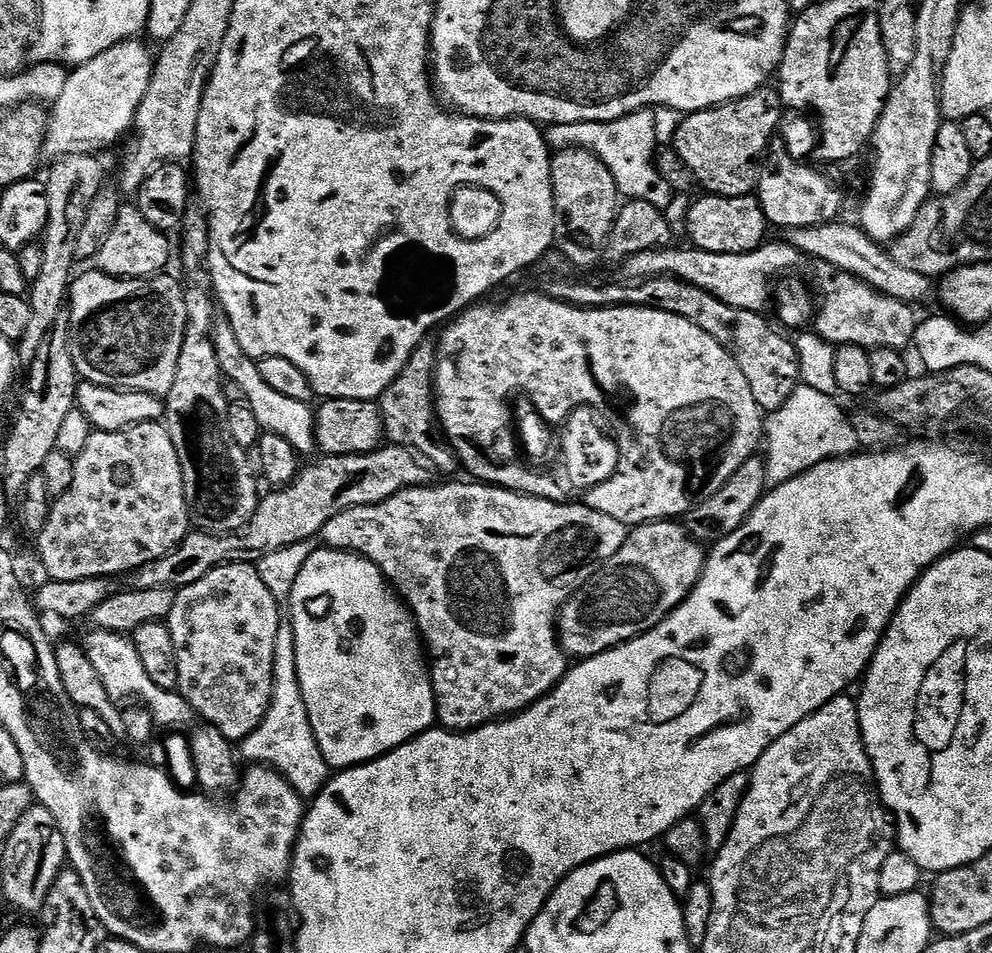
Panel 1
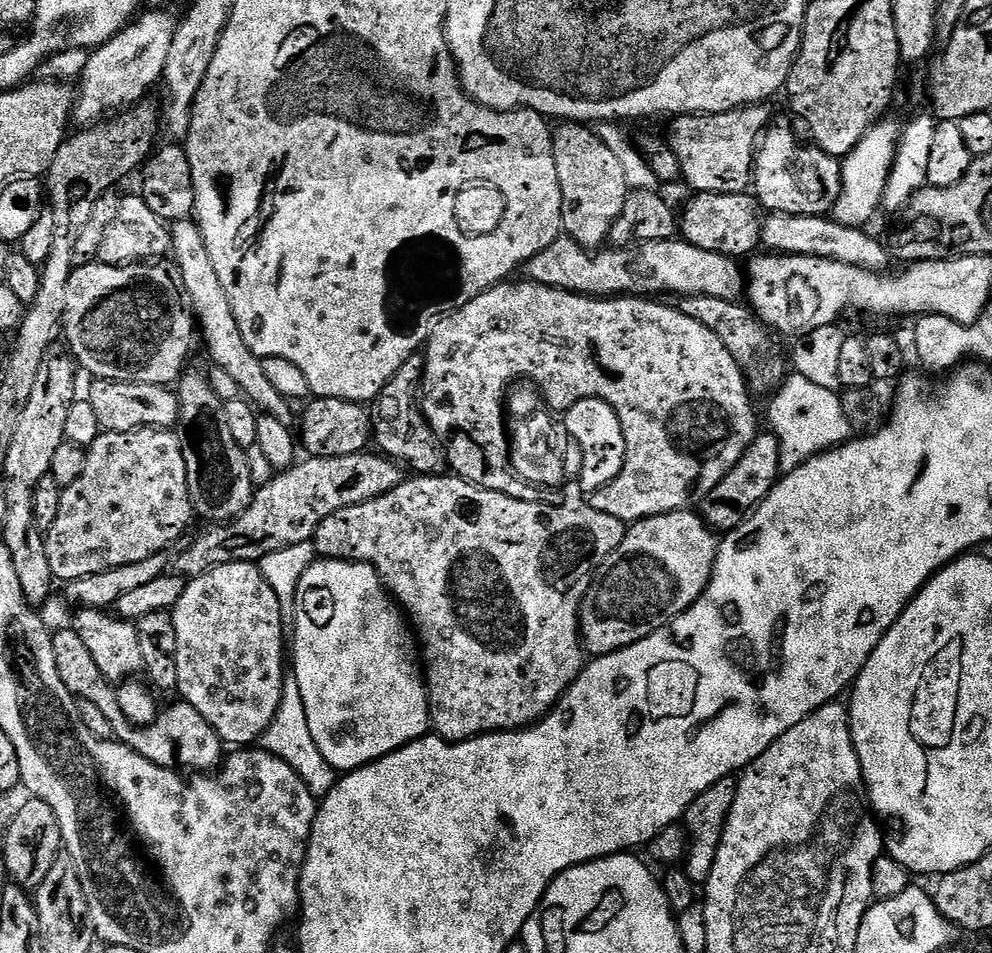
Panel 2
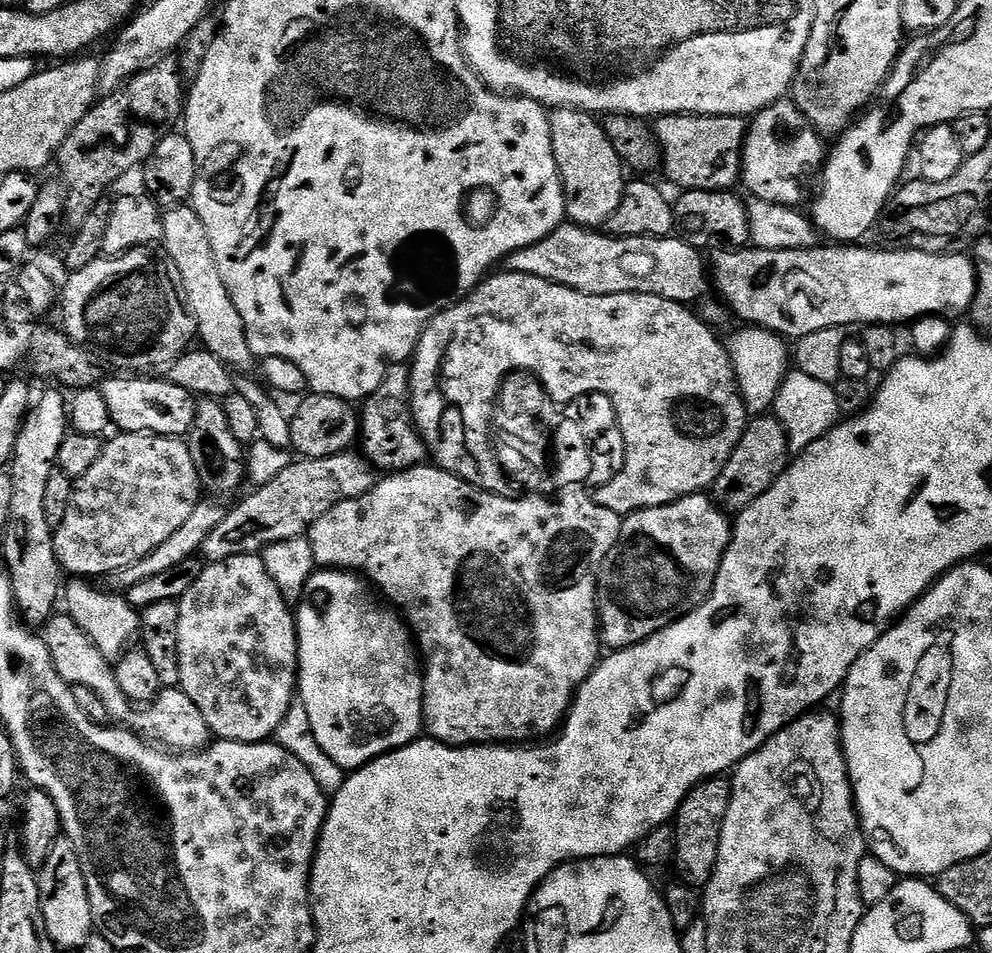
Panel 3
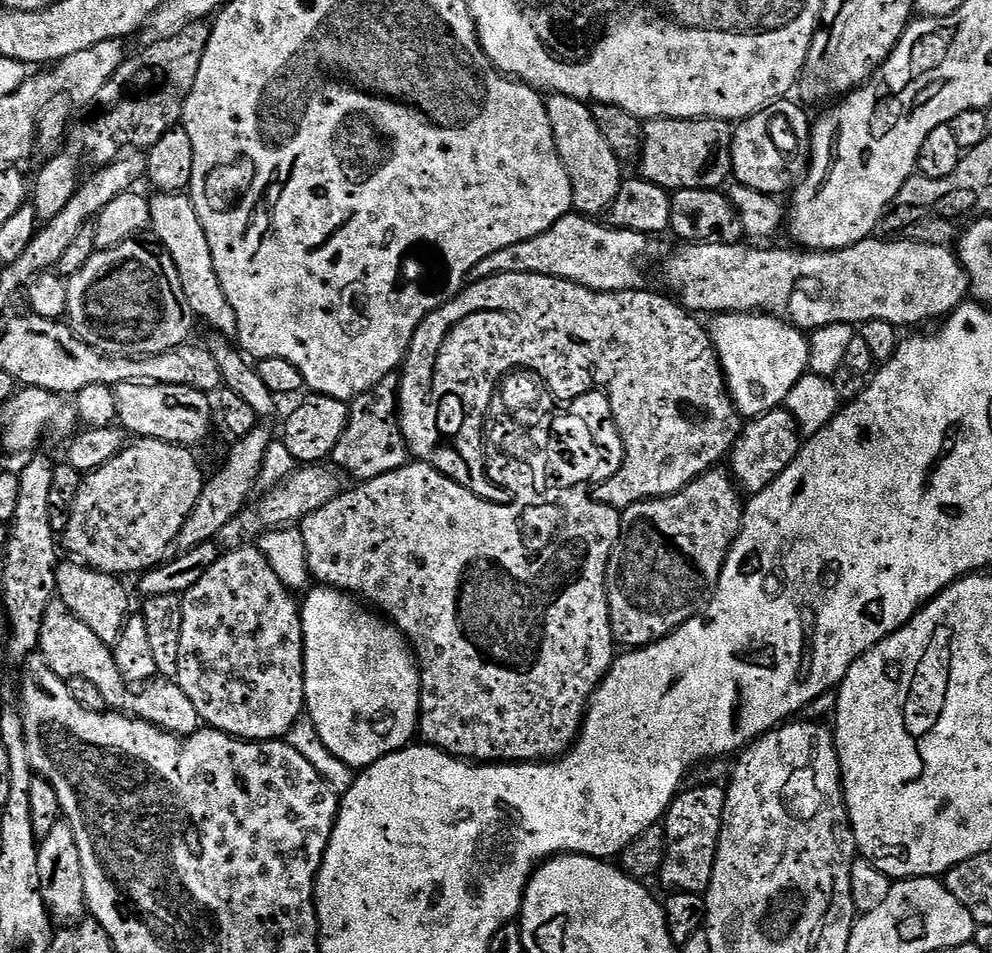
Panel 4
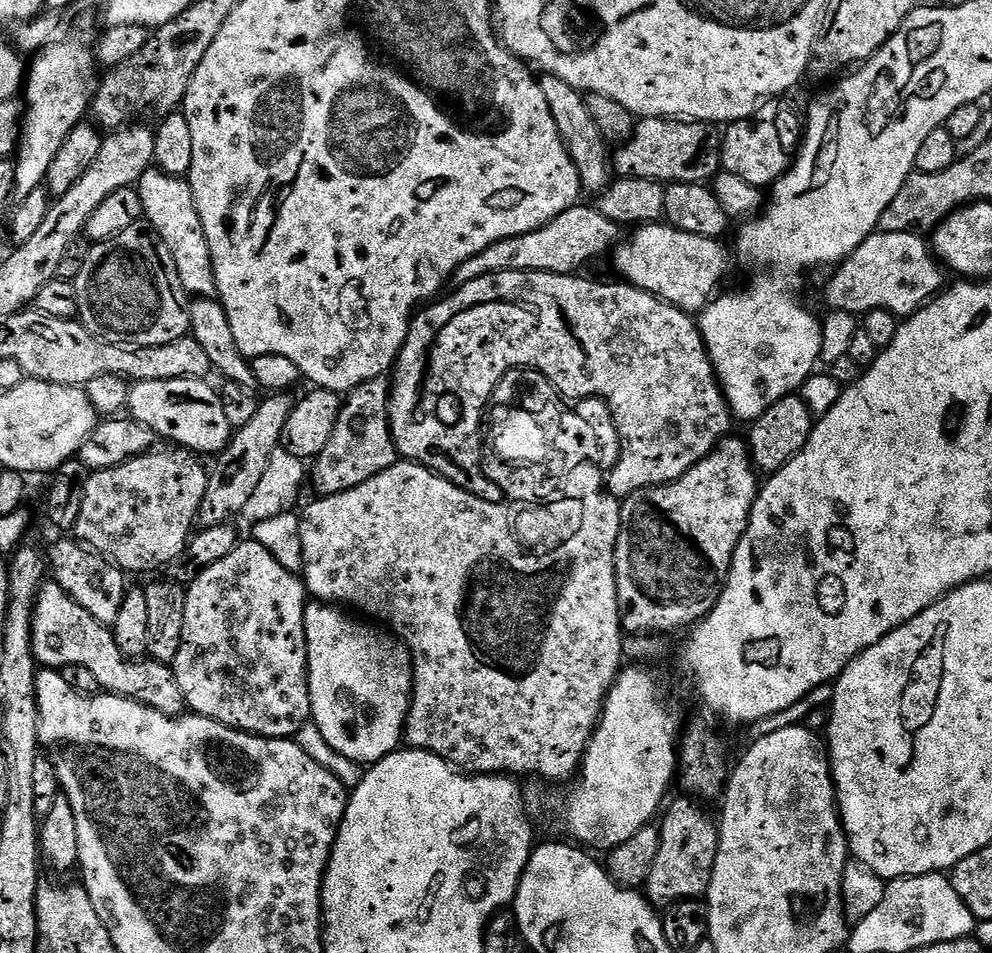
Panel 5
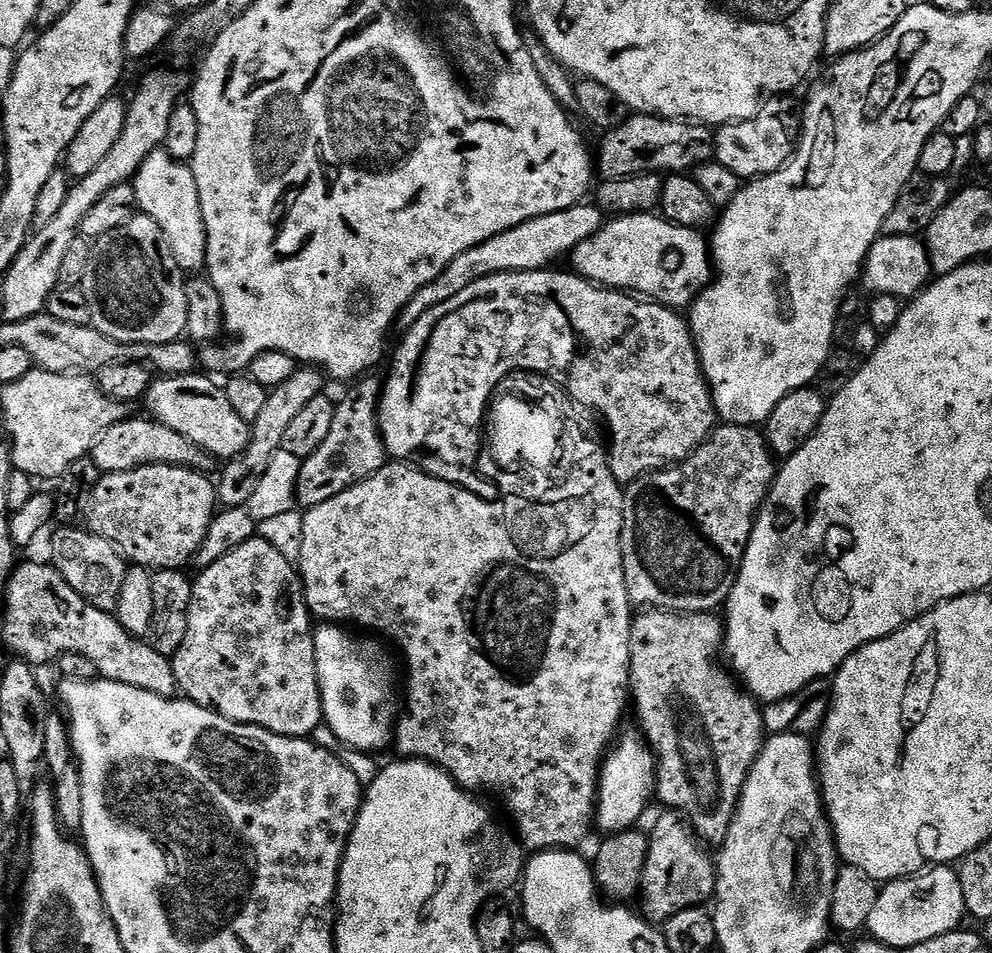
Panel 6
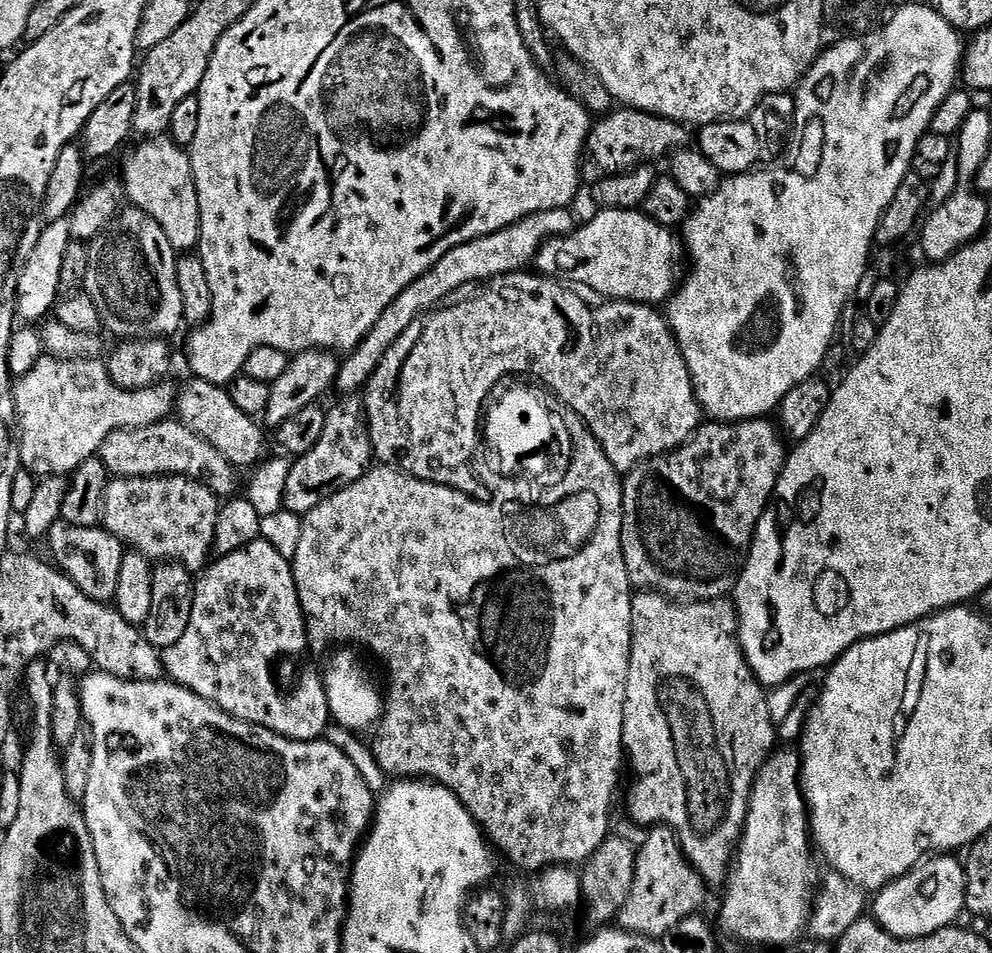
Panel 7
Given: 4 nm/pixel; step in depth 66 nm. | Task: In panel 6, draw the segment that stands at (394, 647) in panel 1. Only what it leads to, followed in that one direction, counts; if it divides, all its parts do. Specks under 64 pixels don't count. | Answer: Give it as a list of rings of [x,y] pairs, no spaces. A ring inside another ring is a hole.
[[[336,622],[321,623],[314,632],[316,673],[324,707],[323,723],[326,728],[328,724],[329,730],[346,747],[357,748],[360,754],[376,754],[372,752],[387,744],[389,747],[394,736],[394,721],[398,715],[396,668],[392,665],[393,653],[388,653],[379,639],[355,636],[352,632],[355,631]]]

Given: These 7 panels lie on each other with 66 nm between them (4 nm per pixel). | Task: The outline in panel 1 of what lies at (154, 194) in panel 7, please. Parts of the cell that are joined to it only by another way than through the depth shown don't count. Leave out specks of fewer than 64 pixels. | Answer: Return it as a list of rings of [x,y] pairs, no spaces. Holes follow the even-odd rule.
[[[217,319],[216,325],[212,328],[212,342],[214,354],[218,354],[218,366],[224,372],[225,381],[233,380],[238,382],[246,393],[246,403],[250,410],[254,410],[254,418],[258,418],[258,426],[265,432],[278,434],[278,438],[286,438],[290,446],[301,454],[307,452],[315,453],[316,447],[316,417],[313,409],[308,404],[294,402],[294,398],[286,398],[279,392],[273,390],[269,384],[262,379],[262,370],[258,361],[238,342],[238,334],[228,325],[227,319]]]

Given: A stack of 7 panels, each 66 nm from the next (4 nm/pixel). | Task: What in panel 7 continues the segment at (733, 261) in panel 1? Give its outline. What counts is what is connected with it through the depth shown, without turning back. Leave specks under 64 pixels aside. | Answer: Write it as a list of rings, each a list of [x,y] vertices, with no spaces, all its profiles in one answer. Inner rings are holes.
[[[571,207],[555,208],[523,216],[518,222],[502,230],[474,238],[470,242],[462,242],[462,246],[454,246],[450,254],[442,254],[433,268],[426,270],[422,278],[410,282],[410,286],[406,286],[406,290],[402,290],[402,294],[398,294],[398,298],[394,298],[390,306],[386,306],[382,318],[374,322],[366,338],[362,338],[360,345],[343,357],[335,391],[340,396],[363,393],[368,386],[368,379],[374,374],[374,370],[378,370],[378,362],[382,362],[382,358],[386,358],[386,350],[390,350],[390,346],[394,346],[394,342],[398,342],[398,338],[406,334],[410,322],[442,303],[447,296],[454,294],[454,290],[462,290],[462,286],[475,280],[489,280],[495,276],[525,271],[535,261],[538,250],[547,240],[553,240],[555,236],[568,236],[578,226],[578,219],[572,211]]]

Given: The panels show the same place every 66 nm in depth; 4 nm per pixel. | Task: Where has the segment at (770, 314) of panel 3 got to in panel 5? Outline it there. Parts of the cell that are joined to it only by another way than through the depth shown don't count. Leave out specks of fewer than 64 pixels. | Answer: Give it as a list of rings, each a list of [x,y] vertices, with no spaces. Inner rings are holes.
[[[667,222],[642,224],[633,232],[636,233],[632,240],[625,239],[610,256],[613,266],[620,271],[619,279],[689,314],[703,312],[728,276],[728,252],[723,243],[683,232]],[[877,230],[864,239],[854,254],[841,260],[833,272],[836,273],[832,281],[824,288],[824,300],[833,312],[863,314],[885,308],[898,318],[907,318],[923,308],[946,284],[945,273],[929,241],[915,232],[890,234]]]

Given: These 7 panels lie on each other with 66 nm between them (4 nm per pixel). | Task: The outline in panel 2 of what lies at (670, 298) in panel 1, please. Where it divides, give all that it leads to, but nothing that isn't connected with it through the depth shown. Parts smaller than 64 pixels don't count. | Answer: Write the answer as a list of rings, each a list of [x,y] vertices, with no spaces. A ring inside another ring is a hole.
[[[681,296],[675,301],[674,307],[686,314],[686,318],[702,322],[702,326],[706,326],[706,330],[710,330],[718,338],[718,342],[726,346],[726,350],[730,350],[734,362],[738,362],[738,366],[746,374],[749,385],[757,393],[760,391],[772,394],[784,383],[790,372],[789,365],[785,357],[784,360],[780,357],[780,352],[772,341],[773,333],[764,327],[764,323],[758,319],[751,307],[740,302],[705,296]]]

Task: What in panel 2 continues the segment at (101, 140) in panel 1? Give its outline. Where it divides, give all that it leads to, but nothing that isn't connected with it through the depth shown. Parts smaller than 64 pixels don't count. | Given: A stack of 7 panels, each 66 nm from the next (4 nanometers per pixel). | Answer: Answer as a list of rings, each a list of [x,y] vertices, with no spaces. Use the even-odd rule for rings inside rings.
[[[168,12],[142,15],[137,15],[116,36],[89,55],[86,70],[78,80],[78,95],[74,100],[74,120],[80,126],[91,126],[109,114],[140,103],[155,84],[157,87],[161,83],[166,54],[170,54],[170,42],[174,42],[178,20]]]

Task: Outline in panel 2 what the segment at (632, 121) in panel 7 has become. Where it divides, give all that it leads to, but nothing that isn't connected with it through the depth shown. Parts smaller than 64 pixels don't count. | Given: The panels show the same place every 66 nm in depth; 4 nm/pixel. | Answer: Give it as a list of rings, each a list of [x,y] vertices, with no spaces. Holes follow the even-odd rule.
[[[761,102],[725,112],[680,114],[673,119],[676,121],[666,132],[666,139],[678,158],[683,183],[688,183],[693,193],[749,191],[752,167],[756,164],[756,146],[774,116],[768,107],[767,103]]]

